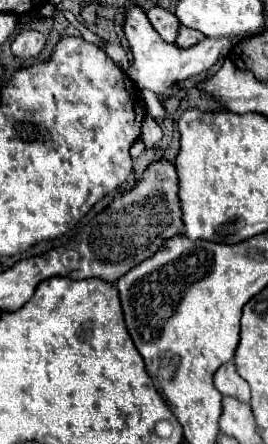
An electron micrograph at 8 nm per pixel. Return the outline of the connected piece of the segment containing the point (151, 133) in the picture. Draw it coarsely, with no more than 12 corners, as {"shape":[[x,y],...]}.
{"shape":[[147,114],[141,124],[141,140],[147,148],[157,146],[161,128]]}

